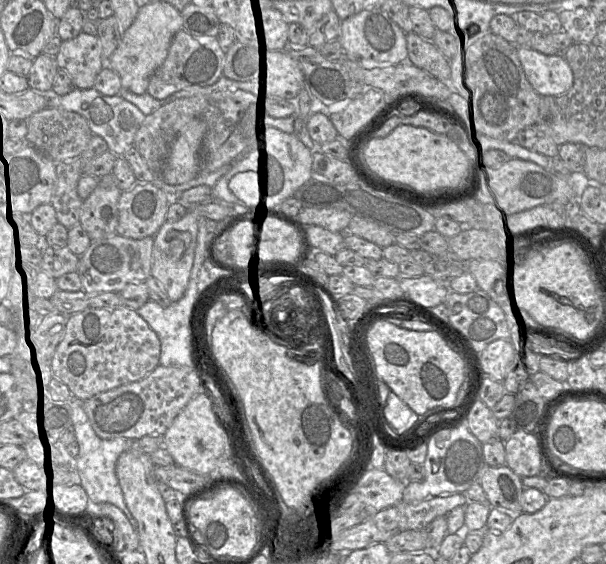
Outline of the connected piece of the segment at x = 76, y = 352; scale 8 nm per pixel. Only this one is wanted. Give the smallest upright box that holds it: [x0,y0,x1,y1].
[55,306,161,400]

